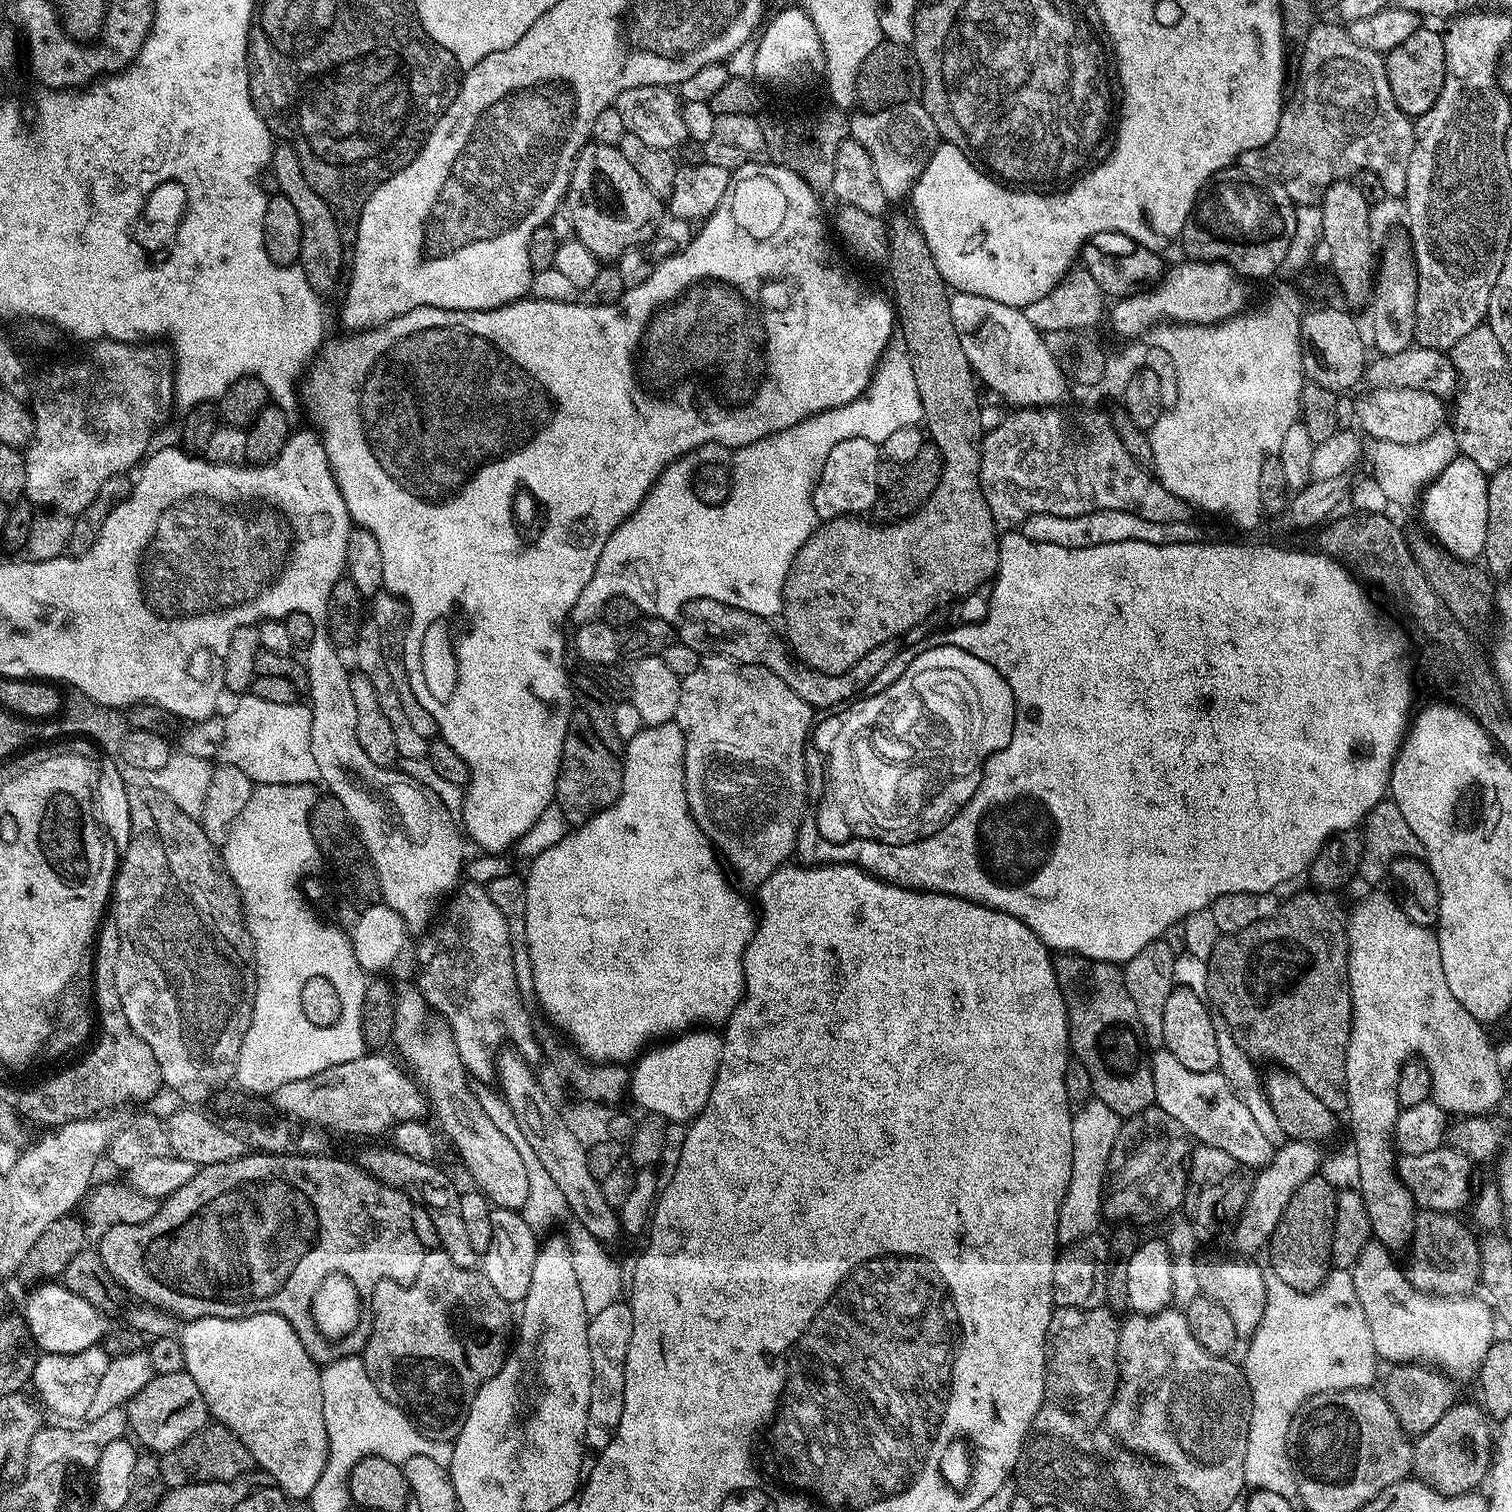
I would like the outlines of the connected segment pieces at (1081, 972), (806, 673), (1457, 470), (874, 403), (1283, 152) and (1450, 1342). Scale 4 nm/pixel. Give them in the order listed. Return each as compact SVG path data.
M1075 954L1057 955L1054 963L1068 1011L1070 1052L1090 1074L1093 1097L1106 1102L1122 1118L1153 1107L1156 1095L1152 1061L1142 1039L1138 1010L1134 1010L1130 990L1126 990L1121 965Z
M895 639L887 640L882 645L874 647L873 650L867 652L865 658L860 659L850 671L842 675L828 675L825 672L814 670L813 667L806 667L795 656L786 652L767 660L766 666L814 710L832 710L849 703L855 696L865 693L869 689L867 687L875 683L878 673L881 673L901 651L902 646L899 644L900 642Z
M1457 455L1423 489L1424 501L1420 504L1420 516L1432 531L1431 539L1449 556L1460 562L1476 562L1483 557L1486 546L1487 488L1489 477L1474 462Z
M889 350L884 353L883 359L880 360L880 365L876 368L876 375L872 377L872 382L868 385L868 390L863 396L846 406L829 408L826 412L820 412L817 416L802 421L801 424L795 424L792 428L776 432L773 436L767 436L765 440L754 442L756 452L748 452L748 460L738 460L732 456L730 460L732 492L729 494L728 500L720 507L711 508L698 500L689 478L687 480L684 477L685 461L675 460L656 479L656 484L646 494L646 498L640 503L638 510L634 510L634 514L630 514L630 518L626 518L626 522L622 522L622 526L618 526L618 530L614 530L614 534L610 534L610 539L602 550L602 558L598 558L598 566L594 566L594 578L590 578L590 582L586 582L586 590L582 590L582 594L578 594L578 602L574 602L570 617L571 623L579 626L589 624L592 620L601 619L604 607L615 596L628 598L631 602L636 603L645 617L657 616L663 620L675 621L687 604L700 598L717 600L726 606L737 607L738 610L750 610L750 614L758 615L761 618L779 617L784 611L784 587L786 586L786 578L790 574L790 566L800 547L812 537L813 532L818 527L818 517L812 506L812 487L816 485L816 479L819 478L822 466L826 462L826 454L830 454L830 450L834 450L834 446L838 446L838 442L842 442L846 438L875 438L882 442L886 438L890 438L890 434L894 434L894 430L902 430L902 426L910 426L911 424L919 425L923 418L922 402L918 398L918 385L914 382L914 370L910 366L908 353L903 350L897 350L897 352Z
M1320 22L1310 30L1310 38L1306 38L1300 52L1300 83L1293 91L1297 92L1293 96L1291 93L1281 107L1280 125L1274 138L1270 138L1265 148L1246 150L1238 161L1239 167L1246 172L1255 173L1256 167L1260 167L1259 171L1267 179L1281 184L1297 206L1319 205L1333 180L1355 177L1358 170L1374 170L1374 174L1382 178L1382 186L1389 197L1403 197L1406 166L1416 145L1413 117L1407 116L1398 102L1394 102L1394 94L1390 94L1384 56L1358 45L1339 23L1336 24Z
M1369 1242L1362 1246L1350 1269L1354 1294L1366 1316L1366 1326L1370 1326L1377 1357L1381 1361L1392 1360L1388 1362L1393 1365L1429 1362L1456 1372L1471 1373L1479 1368L1494 1339L1491 1307L1483 1299L1426 1296L1408 1281L1401 1267L1399 1270L1392 1260L1393 1255L1387 1248Z

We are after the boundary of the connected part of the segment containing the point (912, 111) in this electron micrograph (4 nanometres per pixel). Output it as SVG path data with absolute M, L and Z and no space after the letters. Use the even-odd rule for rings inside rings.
M923 103L896 104L893 108L860 110L846 124L851 139L857 140L872 156L872 165L878 182L889 202L896 202L909 195L922 165L937 147L938 133Z

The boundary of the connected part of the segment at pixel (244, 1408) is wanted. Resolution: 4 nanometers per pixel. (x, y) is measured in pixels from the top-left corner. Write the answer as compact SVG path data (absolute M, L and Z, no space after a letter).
M273 1312L227 1320L207 1316L183 1325L178 1343L184 1355L184 1371L194 1378L208 1407L209 1417L223 1424L250 1450L257 1469L269 1472L271 1483L293 1498L311 1496L328 1457L326 1422L322 1418L320 1368L306 1354L306 1346L294 1334L290 1322Z

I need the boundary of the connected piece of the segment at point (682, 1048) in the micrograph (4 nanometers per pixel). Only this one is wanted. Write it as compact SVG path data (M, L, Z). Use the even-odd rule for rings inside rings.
M688 1030L661 1044L664 1044L661 1048L649 1047L649 1052L645 1051L635 1061L636 1068L631 1069L630 1096L644 1107L645 1113L653 1112L669 1122L691 1122L710 1098L724 1037L716 1030Z

